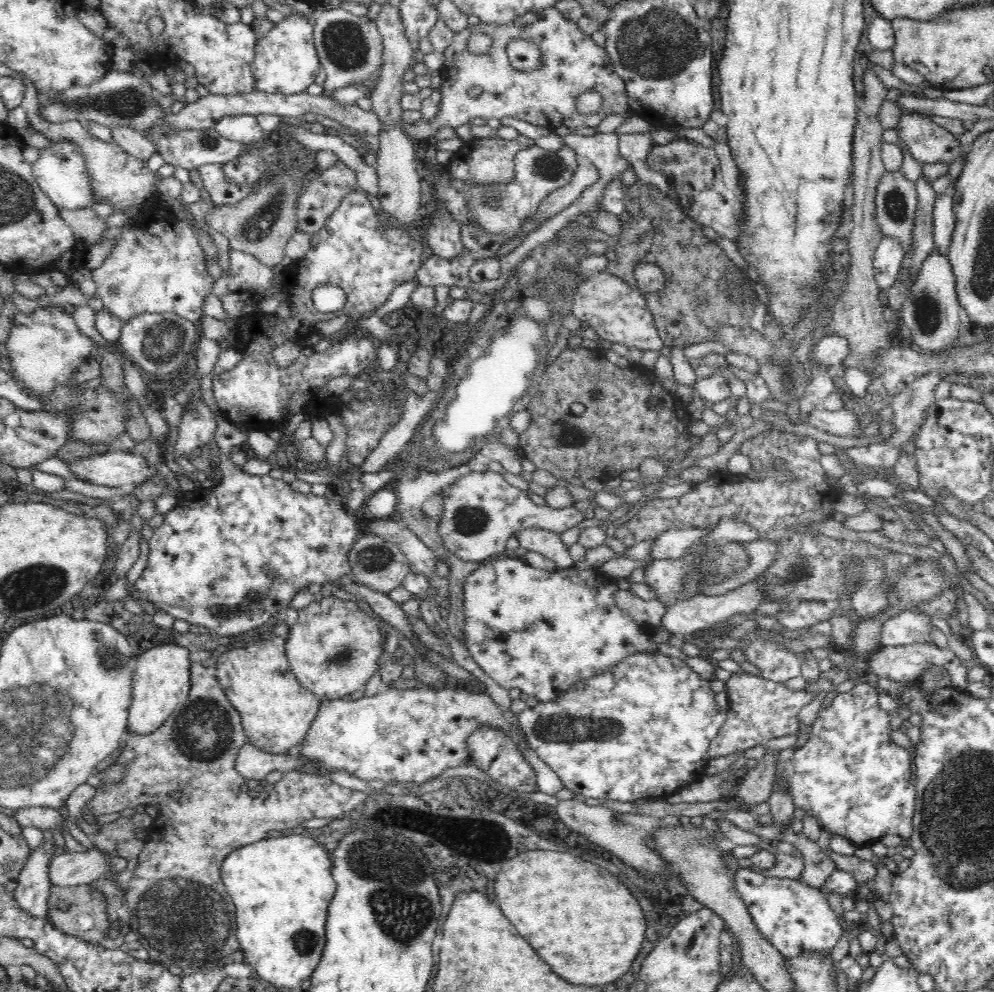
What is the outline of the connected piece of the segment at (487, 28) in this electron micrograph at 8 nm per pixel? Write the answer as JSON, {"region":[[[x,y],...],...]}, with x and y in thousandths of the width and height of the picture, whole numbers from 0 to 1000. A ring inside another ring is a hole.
{"region":[[[558,7],[547,8],[547,10],[530,12],[527,16],[522,16],[508,25],[498,25],[481,23],[471,26],[468,29],[458,33],[456,41],[448,50],[447,69],[444,69],[445,89],[444,103],[441,115],[435,121],[427,121],[418,125],[411,125],[404,121],[404,129],[407,135],[416,143],[431,142],[437,138],[442,129],[452,127],[457,130],[465,125],[471,125],[475,119],[507,119],[515,117],[528,121],[537,127],[545,127],[553,130],[569,127],[574,131],[586,129],[587,127],[601,128],[610,117],[614,115],[626,115],[633,111],[633,101],[629,83],[625,77],[622,77],[616,71],[616,64],[612,58],[612,53],[608,47],[604,47],[594,34],[588,34],[584,30],[582,24],[571,20]],[[485,33],[495,37],[495,50],[489,54],[475,54],[471,49],[471,39],[474,34]],[[515,38],[533,40],[545,51],[545,65],[537,71],[519,71],[512,61],[510,46]],[[475,87],[481,87],[485,90],[481,98],[474,98],[471,91]],[[591,91],[600,91],[606,95],[606,109],[600,115],[584,115],[579,107],[579,98]]]}

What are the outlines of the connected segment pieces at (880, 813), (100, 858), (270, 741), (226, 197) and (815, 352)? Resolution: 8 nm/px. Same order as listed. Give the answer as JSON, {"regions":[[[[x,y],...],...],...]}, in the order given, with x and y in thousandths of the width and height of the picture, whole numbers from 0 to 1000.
{"regions":[[[[864,684],[854,698],[842,699],[837,708],[825,712],[817,731],[814,745],[806,754],[785,756],[781,764],[779,791],[789,791],[799,805],[799,813],[820,823],[829,835],[837,840],[837,845],[855,847],[862,855],[877,854],[892,842],[907,844],[913,850],[919,841],[922,795],[920,793],[920,774],[918,755],[901,750],[895,742],[895,722],[883,712],[885,695],[878,685]]],[[[97,855],[90,856],[89,859],[71,859],[68,857],[67,860],[56,862],[50,867],[48,875],[51,891],[58,895],[91,892],[94,888],[104,886],[114,880],[112,876],[115,874],[117,864],[117,860],[114,862],[107,861]]],[[[274,640],[271,645],[260,646],[256,651],[235,653],[223,659],[217,666],[218,684],[231,710],[241,719],[242,731],[247,739],[248,747],[272,760],[288,759],[308,744],[323,708],[323,705],[314,697],[302,690],[298,680],[293,676],[287,656],[288,647],[288,643]]],[[[204,166],[200,172],[203,185],[217,209],[239,206],[254,194],[254,188],[248,185],[231,185],[225,177],[223,166]]],[[[841,336],[829,339],[815,355],[815,363],[828,367],[836,376],[853,360],[856,355],[852,341]]]]}

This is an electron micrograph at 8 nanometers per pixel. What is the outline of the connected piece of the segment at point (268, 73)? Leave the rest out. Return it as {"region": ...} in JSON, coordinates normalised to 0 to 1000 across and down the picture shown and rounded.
{"region":[[[298,12],[278,23],[257,46],[253,68],[258,92],[283,96],[308,92],[312,85],[316,85],[323,68],[316,44],[315,26],[310,18]]]}

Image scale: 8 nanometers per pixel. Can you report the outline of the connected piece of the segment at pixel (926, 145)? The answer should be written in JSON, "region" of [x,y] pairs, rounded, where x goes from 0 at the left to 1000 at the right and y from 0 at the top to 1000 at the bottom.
{"region":[[[905,108],[906,117],[901,127],[907,146],[911,146],[916,156],[925,163],[940,165],[960,163],[969,149],[962,137],[944,125],[941,118],[926,114],[915,114]]]}

